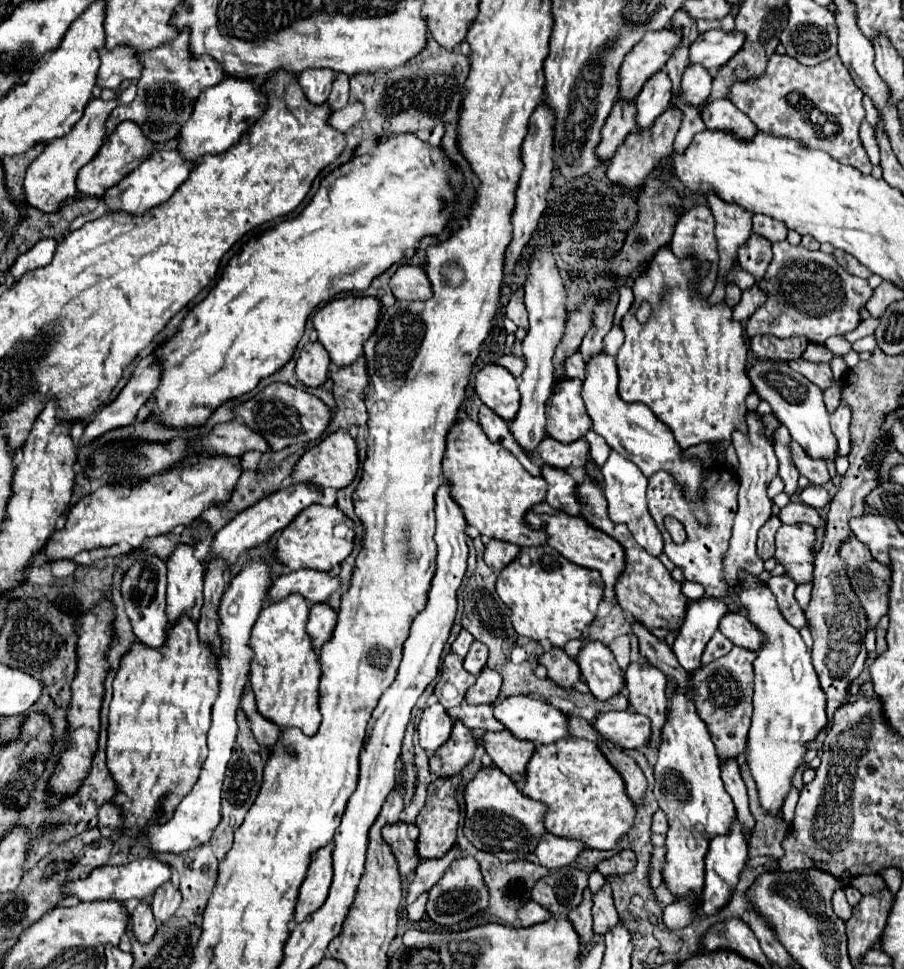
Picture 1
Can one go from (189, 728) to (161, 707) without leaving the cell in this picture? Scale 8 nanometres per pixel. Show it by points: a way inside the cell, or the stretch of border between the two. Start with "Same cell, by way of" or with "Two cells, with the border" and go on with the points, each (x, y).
Same cell, by way of (187, 728), (181, 719)

